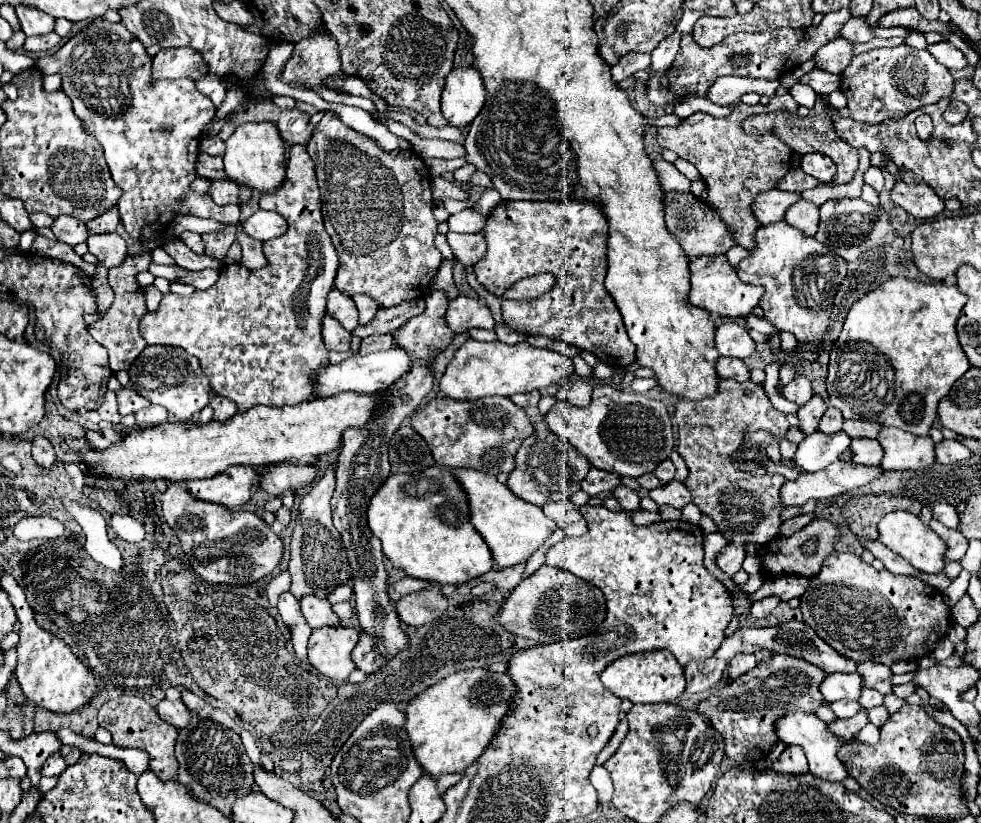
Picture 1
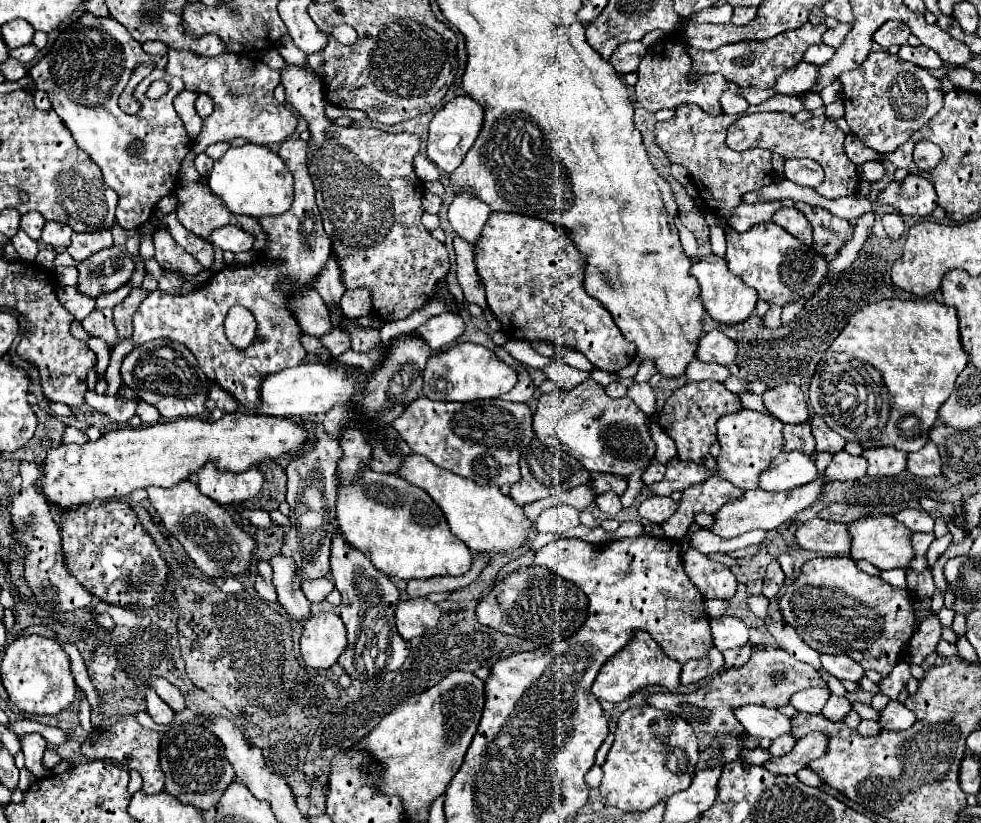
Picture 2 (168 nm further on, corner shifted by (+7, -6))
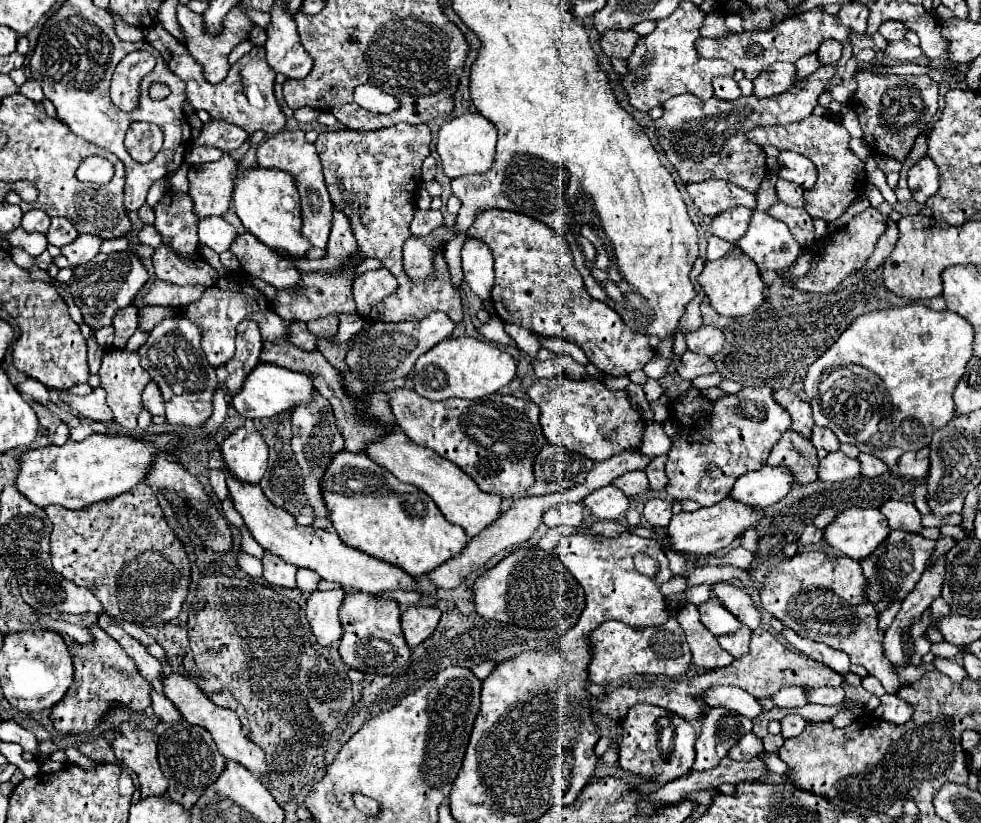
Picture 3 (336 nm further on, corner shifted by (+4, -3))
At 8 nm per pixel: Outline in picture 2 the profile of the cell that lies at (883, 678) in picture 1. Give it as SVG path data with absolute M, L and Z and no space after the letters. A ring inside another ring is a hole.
M821 654L821 666L823 670L827 670L831 676L835 676L837 680L853 680L859 682L859 678L863 676L863 668L845 656L831 656L831 654Z

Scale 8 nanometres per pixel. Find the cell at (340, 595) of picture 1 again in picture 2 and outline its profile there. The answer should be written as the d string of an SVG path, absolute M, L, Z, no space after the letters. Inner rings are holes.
M319 578L319 580L309 580L309 582L303 582L303 594L307 596L309 602L313 604L319 604L325 600L325 596L335 588L333 580L329 578Z

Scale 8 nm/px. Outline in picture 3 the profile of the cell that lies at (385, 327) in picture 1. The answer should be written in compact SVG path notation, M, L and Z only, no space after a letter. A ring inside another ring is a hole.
M328 315L328 317L320 317L320 319L314 319L308 325L308 331L314 333L316 337L322 337L326 339L328 343L334 345L334 337L338 333L338 315Z

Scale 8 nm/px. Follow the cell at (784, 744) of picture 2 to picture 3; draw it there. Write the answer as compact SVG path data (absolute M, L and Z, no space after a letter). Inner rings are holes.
M786 715L782 719L782 737L784 739L796 737L796 735L800 735L804 731L804 727L806 727L806 721L802 717L798 717L798 715Z

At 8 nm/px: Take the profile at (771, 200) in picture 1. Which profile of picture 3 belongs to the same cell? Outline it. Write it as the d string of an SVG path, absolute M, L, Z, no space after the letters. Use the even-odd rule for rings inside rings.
M734 207L734 209L728 209L720 215L714 217L712 221L712 233L730 241L730 243L736 243L736 239L740 239L742 231L748 227L750 219L752 219L752 209L748 207Z

